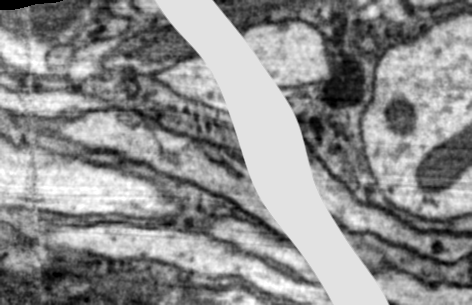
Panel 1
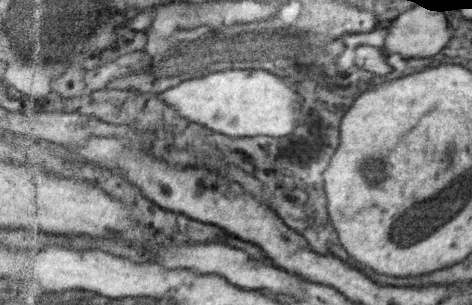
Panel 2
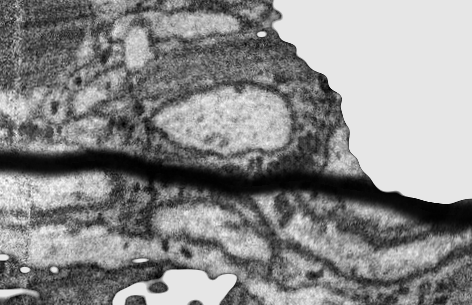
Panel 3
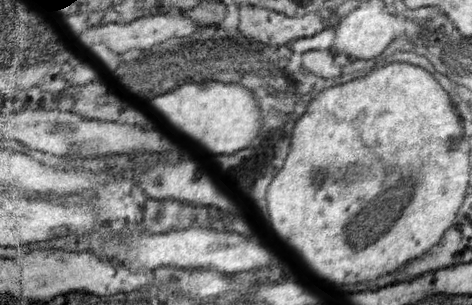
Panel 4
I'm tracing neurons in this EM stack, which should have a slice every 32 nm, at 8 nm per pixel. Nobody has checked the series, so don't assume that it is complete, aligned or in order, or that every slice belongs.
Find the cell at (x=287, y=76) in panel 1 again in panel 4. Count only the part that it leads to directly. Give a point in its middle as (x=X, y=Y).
(x=198, y=119)

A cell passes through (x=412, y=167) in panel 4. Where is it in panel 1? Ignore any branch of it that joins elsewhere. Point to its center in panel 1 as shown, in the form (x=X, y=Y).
(x=456, y=117)

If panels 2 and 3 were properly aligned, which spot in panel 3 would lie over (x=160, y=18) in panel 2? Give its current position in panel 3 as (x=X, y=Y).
(x=134, y=27)

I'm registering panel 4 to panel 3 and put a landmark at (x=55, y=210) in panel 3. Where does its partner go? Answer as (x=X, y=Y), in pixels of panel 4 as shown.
(x=45, y=241)

